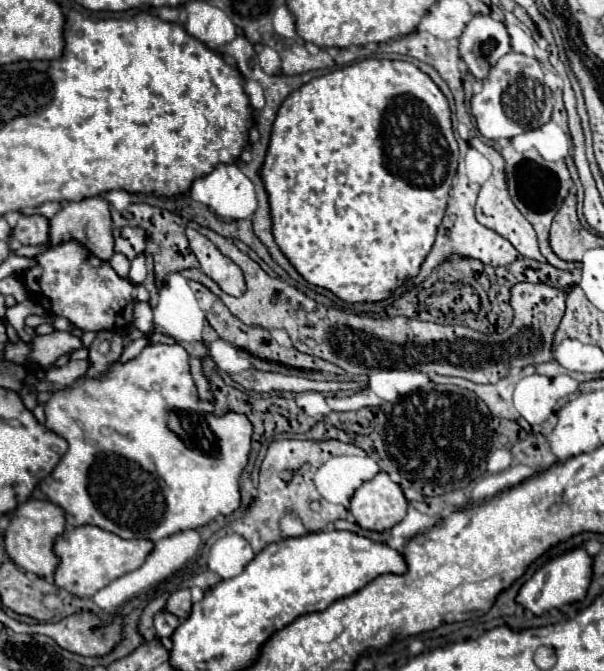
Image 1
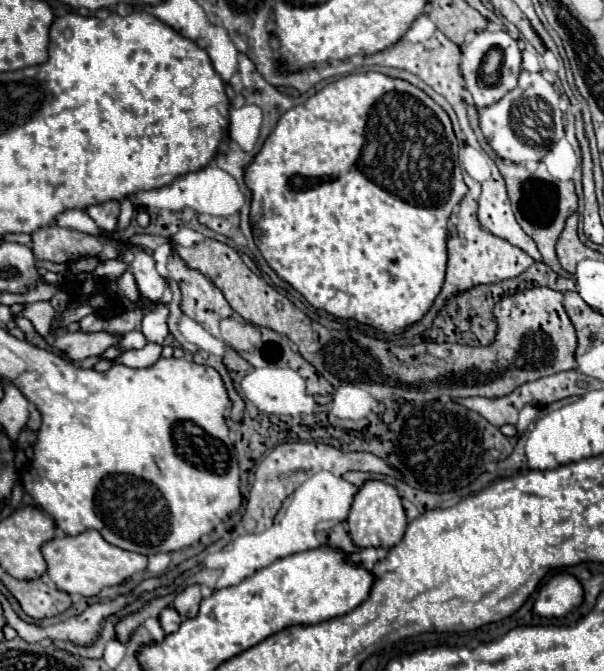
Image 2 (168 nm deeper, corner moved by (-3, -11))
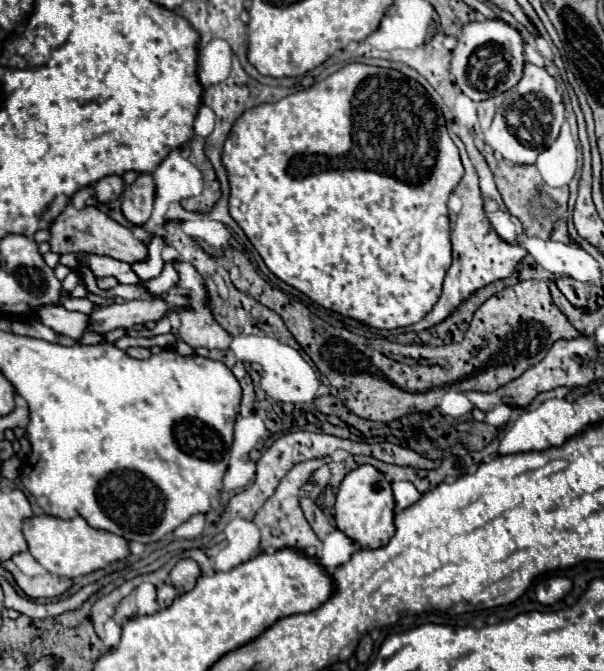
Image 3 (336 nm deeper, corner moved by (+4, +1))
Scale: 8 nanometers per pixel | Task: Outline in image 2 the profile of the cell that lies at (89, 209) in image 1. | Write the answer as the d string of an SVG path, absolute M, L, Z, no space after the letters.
M109 200L97 206L89 206L87 216L103 230L103 232L113 232L117 226L117 216L119 216L119 202Z

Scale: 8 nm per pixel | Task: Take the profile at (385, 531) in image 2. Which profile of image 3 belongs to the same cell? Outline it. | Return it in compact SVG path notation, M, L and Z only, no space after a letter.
M360 466L352 470L336 492L334 520L340 532L344 532L360 548L380 548L394 536L394 496L392 486L374 466Z

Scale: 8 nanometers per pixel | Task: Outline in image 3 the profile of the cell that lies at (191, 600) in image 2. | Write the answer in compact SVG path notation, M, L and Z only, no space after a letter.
M190 558L180 560L170 572L170 580L176 586L176 590L180 590L180 592L192 590L196 580L198 580L198 576L200 576L200 566Z

